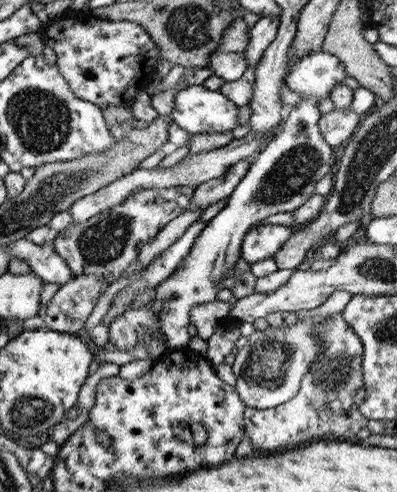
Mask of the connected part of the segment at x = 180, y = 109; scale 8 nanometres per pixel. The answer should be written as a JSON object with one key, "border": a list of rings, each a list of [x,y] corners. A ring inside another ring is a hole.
{"border":[[[187,86],[176,93],[169,117],[189,135],[220,133],[236,127],[238,108],[219,92]]]}

